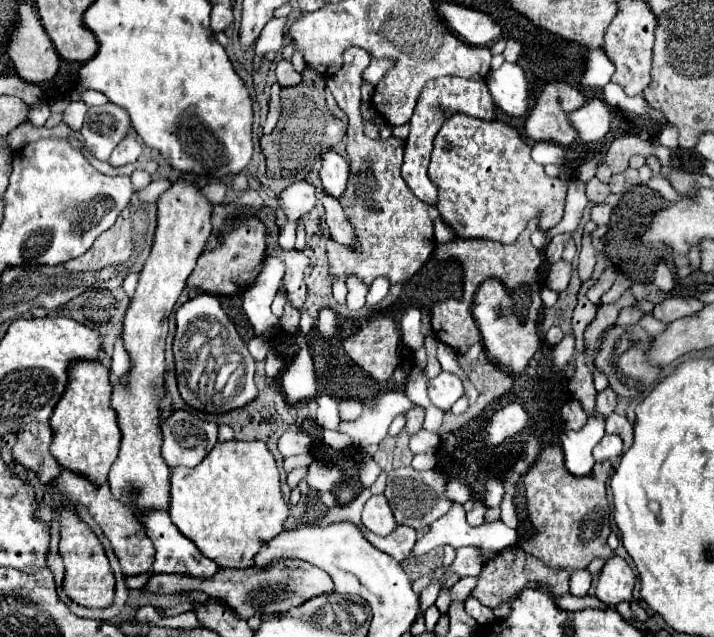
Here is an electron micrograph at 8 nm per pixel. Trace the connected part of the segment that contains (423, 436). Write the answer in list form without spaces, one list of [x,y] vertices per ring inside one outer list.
[[[421,429],[418,433],[412,435],[409,443],[413,454],[434,453],[438,445],[440,445],[440,437],[425,429]]]

